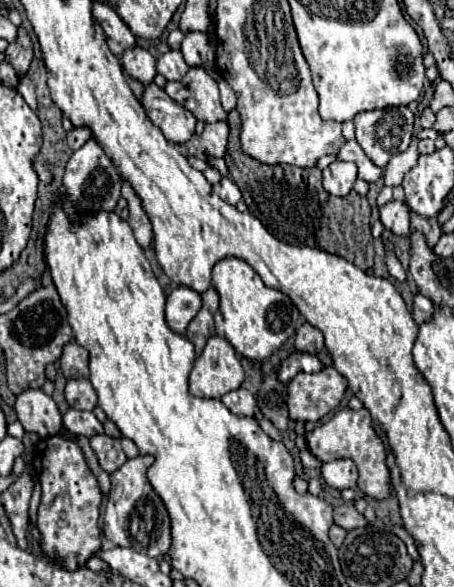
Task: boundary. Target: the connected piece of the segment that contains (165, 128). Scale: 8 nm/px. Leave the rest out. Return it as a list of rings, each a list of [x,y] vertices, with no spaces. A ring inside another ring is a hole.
[[[156,83],[144,85],[140,103],[146,111],[146,117],[156,127],[160,127],[160,131],[170,143],[176,145],[176,143],[186,143],[192,139],[196,117],[190,111],[186,111],[182,105],[174,103],[166,95],[166,91],[160,89]]]

